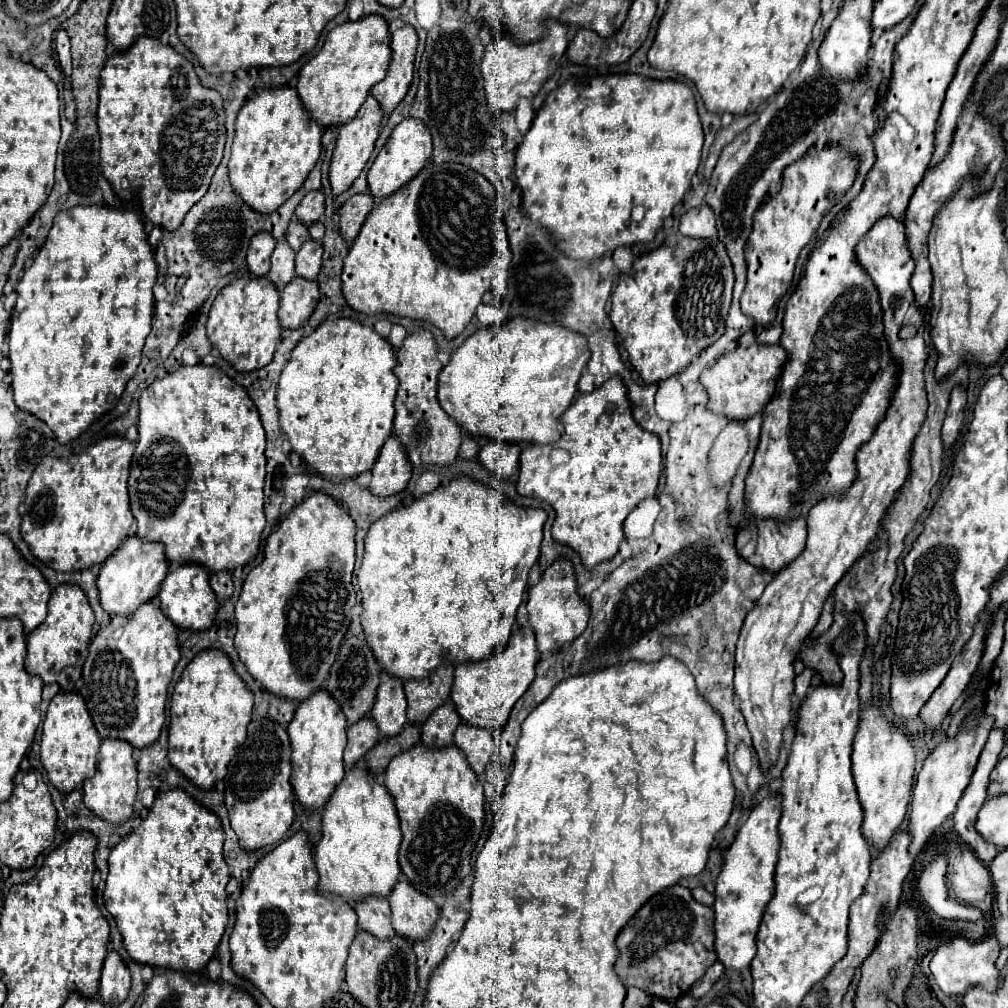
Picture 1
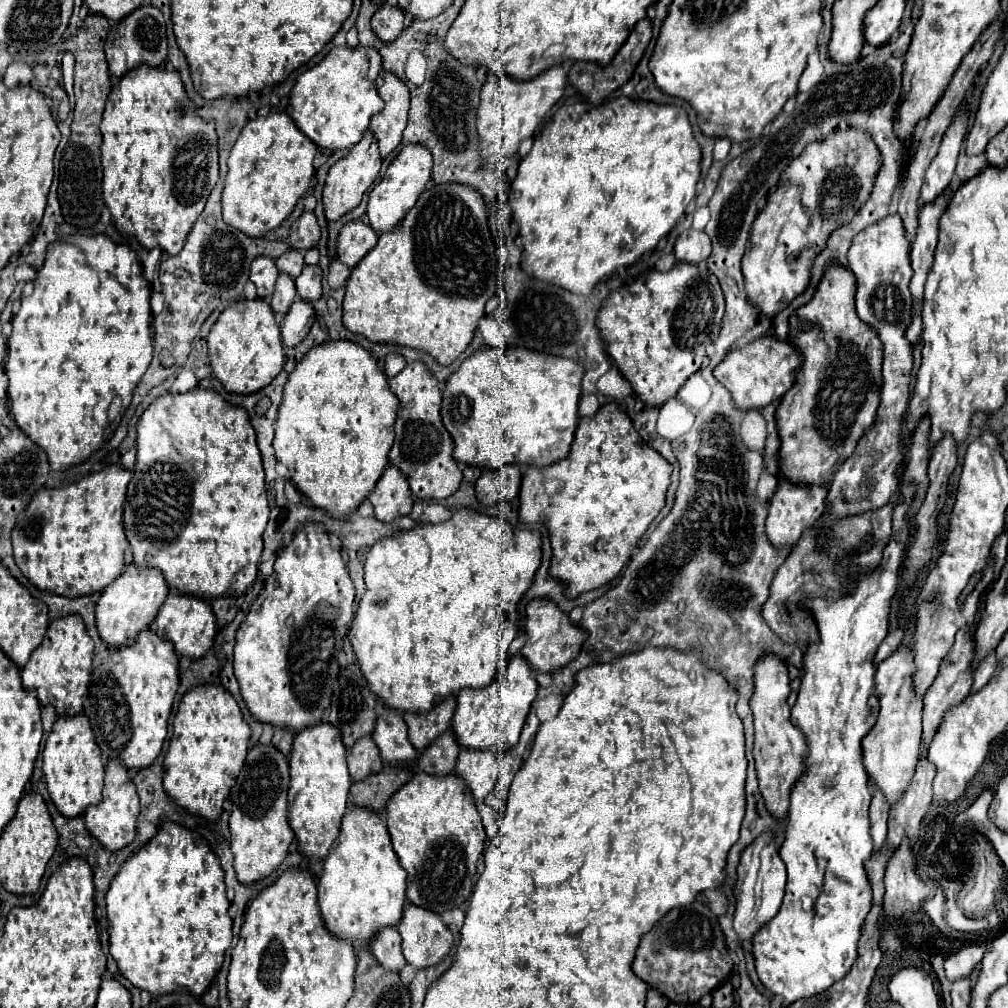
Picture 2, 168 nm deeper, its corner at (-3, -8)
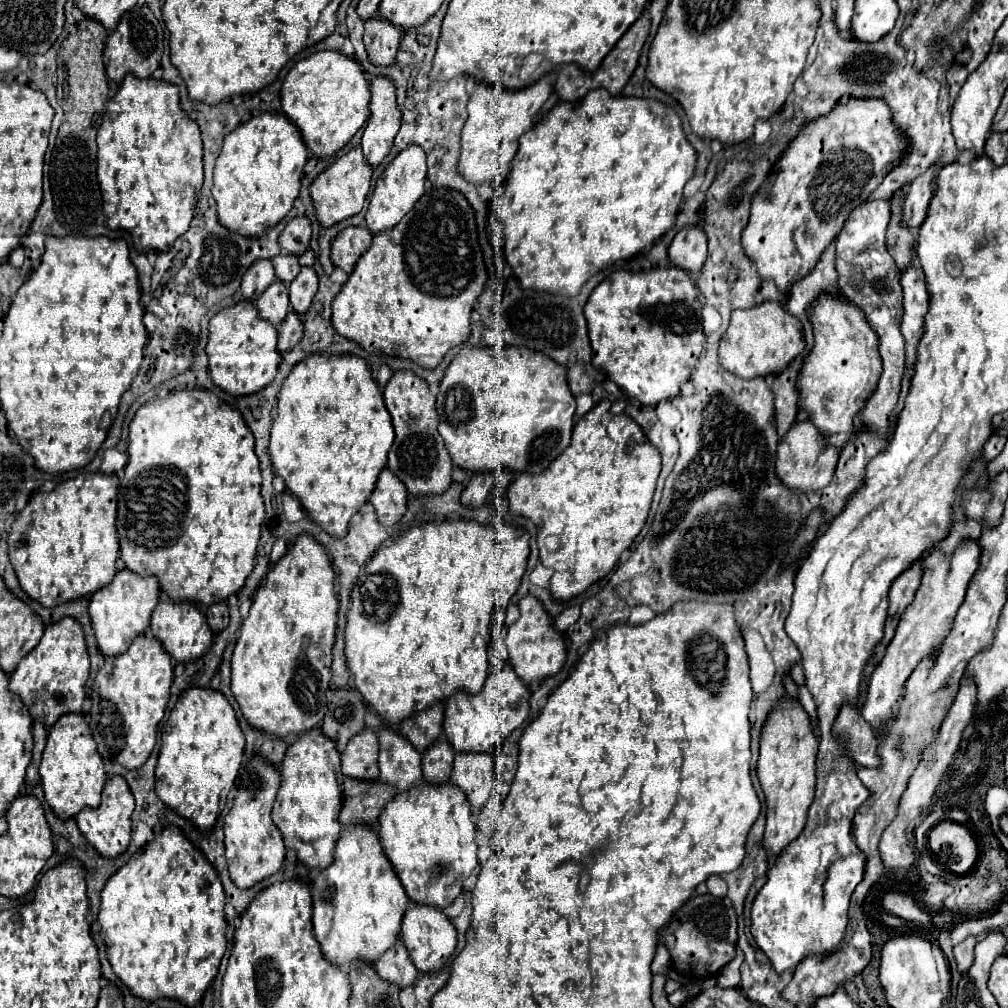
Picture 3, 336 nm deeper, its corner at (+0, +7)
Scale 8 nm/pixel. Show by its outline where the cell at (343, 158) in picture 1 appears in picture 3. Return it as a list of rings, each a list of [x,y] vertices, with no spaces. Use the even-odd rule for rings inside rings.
[[[357,146],[347,154],[343,154],[341,158],[337,158],[337,162],[329,166],[325,172],[321,172],[311,184],[309,192],[321,228],[331,228],[337,222],[359,214],[369,194],[369,188],[371,188],[371,168],[367,168],[367,162],[363,160],[363,152]]]

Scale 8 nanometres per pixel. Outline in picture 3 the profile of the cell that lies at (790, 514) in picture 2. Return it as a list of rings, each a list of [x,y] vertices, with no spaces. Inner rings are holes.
[[[801,420],[793,424],[779,442],[775,472],[783,480],[783,484],[809,492],[809,490],[819,490],[831,482],[837,460],[839,460],[839,450],[829,442],[829,436],[821,434],[811,420]]]

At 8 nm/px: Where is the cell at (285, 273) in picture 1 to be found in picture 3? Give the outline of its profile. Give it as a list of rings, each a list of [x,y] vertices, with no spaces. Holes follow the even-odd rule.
[[[275,280],[263,294],[261,298],[255,302],[259,316],[265,318],[267,322],[271,322],[273,326],[281,326],[281,322],[285,320],[285,316],[289,314],[289,296],[287,296],[287,286],[279,284],[279,280]]]

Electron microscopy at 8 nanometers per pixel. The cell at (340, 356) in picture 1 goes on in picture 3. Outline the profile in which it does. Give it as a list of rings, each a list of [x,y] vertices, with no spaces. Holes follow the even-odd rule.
[[[309,356],[309,360],[297,364],[291,374],[285,378],[281,392],[279,392],[279,408],[277,408],[277,418],[273,420],[271,426],[271,444],[269,444],[269,458],[273,464],[273,470],[277,476],[283,478],[285,488],[291,496],[295,496],[301,506],[305,508],[305,512],[309,514],[309,518],[319,524],[327,534],[335,536],[335,538],[343,538],[347,536],[347,526],[349,520],[359,512],[359,508],[369,500],[371,492],[375,490],[375,482],[379,478],[379,472],[385,468],[387,464],[387,452],[393,444],[393,424],[391,424],[391,416],[383,404],[383,392],[379,390],[379,386],[375,384],[365,360],[355,360],[355,356]]]

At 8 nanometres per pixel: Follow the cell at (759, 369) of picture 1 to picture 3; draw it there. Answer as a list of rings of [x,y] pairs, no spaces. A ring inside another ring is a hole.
[[[767,300],[749,310],[733,312],[731,324],[721,338],[719,358],[729,372],[741,378],[755,378],[755,376],[767,376],[771,372],[779,374],[803,350],[805,350],[803,324],[793,314],[789,314],[783,302]]]

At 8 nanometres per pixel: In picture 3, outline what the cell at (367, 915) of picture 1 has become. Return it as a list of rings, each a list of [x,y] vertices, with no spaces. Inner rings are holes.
[[[397,942],[389,952],[379,958],[379,962],[375,962],[375,972],[379,974],[379,978],[399,988],[413,986],[419,976],[419,970],[407,956],[407,948],[401,942]]]

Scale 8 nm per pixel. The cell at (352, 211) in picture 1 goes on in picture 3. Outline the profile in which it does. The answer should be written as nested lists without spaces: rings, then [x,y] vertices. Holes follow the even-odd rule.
[[[365,226],[345,228],[331,246],[331,262],[333,266],[351,274],[357,260],[361,258],[361,254],[367,252],[369,246],[371,246],[371,232]]]

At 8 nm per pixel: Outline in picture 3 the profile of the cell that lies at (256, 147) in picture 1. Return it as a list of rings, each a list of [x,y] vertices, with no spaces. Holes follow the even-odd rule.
[[[261,112],[261,114],[253,116],[249,122],[239,124],[231,134],[225,136],[223,150],[217,158],[215,172],[213,172],[211,192],[217,202],[219,224],[245,238],[263,236],[269,228],[273,228],[279,220],[283,220],[289,214],[289,210],[293,208],[293,204],[299,196],[303,166],[305,166],[307,158],[309,158],[309,152],[303,144],[303,138],[301,138],[299,130],[287,120],[287,116]]]

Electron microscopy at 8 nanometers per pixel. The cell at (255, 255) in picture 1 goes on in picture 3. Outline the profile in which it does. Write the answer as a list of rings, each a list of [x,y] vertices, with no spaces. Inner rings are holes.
[[[257,260],[243,276],[243,282],[241,282],[241,290],[243,290],[243,296],[245,300],[249,302],[255,302],[269,284],[275,282],[275,272],[271,268],[271,262],[269,260]]]

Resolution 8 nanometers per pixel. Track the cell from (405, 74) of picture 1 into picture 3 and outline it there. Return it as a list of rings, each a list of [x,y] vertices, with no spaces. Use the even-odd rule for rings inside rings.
[[[375,78],[371,94],[371,118],[363,130],[361,150],[367,164],[377,168],[393,146],[395,134],[401,126],[401,112],[395,100],[395,86],[387,78]]]

